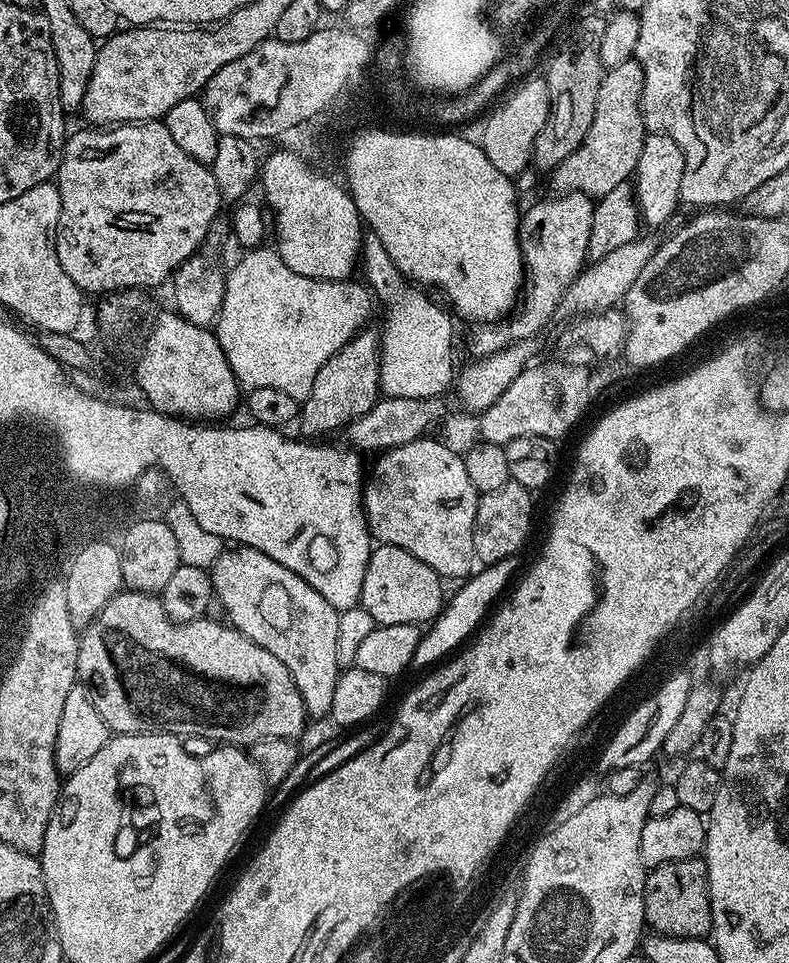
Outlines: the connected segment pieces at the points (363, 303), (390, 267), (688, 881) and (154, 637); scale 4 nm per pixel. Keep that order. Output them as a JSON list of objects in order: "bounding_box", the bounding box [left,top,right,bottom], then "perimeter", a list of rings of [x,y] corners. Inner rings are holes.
[{"bounding_box":[214,246,374,402],"perimeter":[[[257,246],[245,251],[245,256],[233,268],[231,265],[227,269],[224,301],[214,331],[241,389],[274,386],[274,390],[283,390],[290,394],[290,398],[303,402],[311,393],[318,370],[369,323],[367,320],[372,312],[374,296],[363,283],[355,284],[355,279],[352,278],[306,278],[286,266],[275,247],[268,247]]]},{"bounding_box":[360,234,454,398],"perimeter":[[[374,234],[366,240],[366,255],[360,260],[360,266],[367,287],[375,293],[382,292],[382,300],[388,304],[388,317],[384,320],[384,330],[380,337],[380,392],[384,396],[397,396],[398,398],[414,398],[415,396],[439,396],[449,391],[450,376],[448,371],[452,368],[452,320],[454,316],[447,307],[439,308],[424,292],[416,292],[415,285],[407,282],[407,279],[393,264],[392,256],[386,254],[382,242]]]},{"bounding_box":[644,856,712,940],"perimeter":[[[691,856],[682,862],[666,862],[645,875],[644,923],[653,933],[674,938],[702,940],[711,933],[712,907],[703,858]]]},{"bounding_box":[76,590,310,746],"perimeter":[[[121,590],[83,629],[76,671],[92,693],[94,706],[108,729],[126,736],[139,732],[171,732],[181,738],[201,736],[228,746],[250,746],[266,738],[300,738],[310,717],[290,670],[270,650],[250,642],[231,624],[208,619],[177,624],[164,613],[159,595]]]}]

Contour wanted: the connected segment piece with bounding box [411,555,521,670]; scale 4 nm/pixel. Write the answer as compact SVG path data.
M519 555L507 556L496 563L485 565L457 587L459 589L454 596L451 595L447 599L439 615L423 631L418 649L414 652L411 662L413 669L424 668L423 670L426 670L437 665L459 649L479 629L491 608L499 601L498 596L500 594L502 596L507 591L519 573L520 559Z

